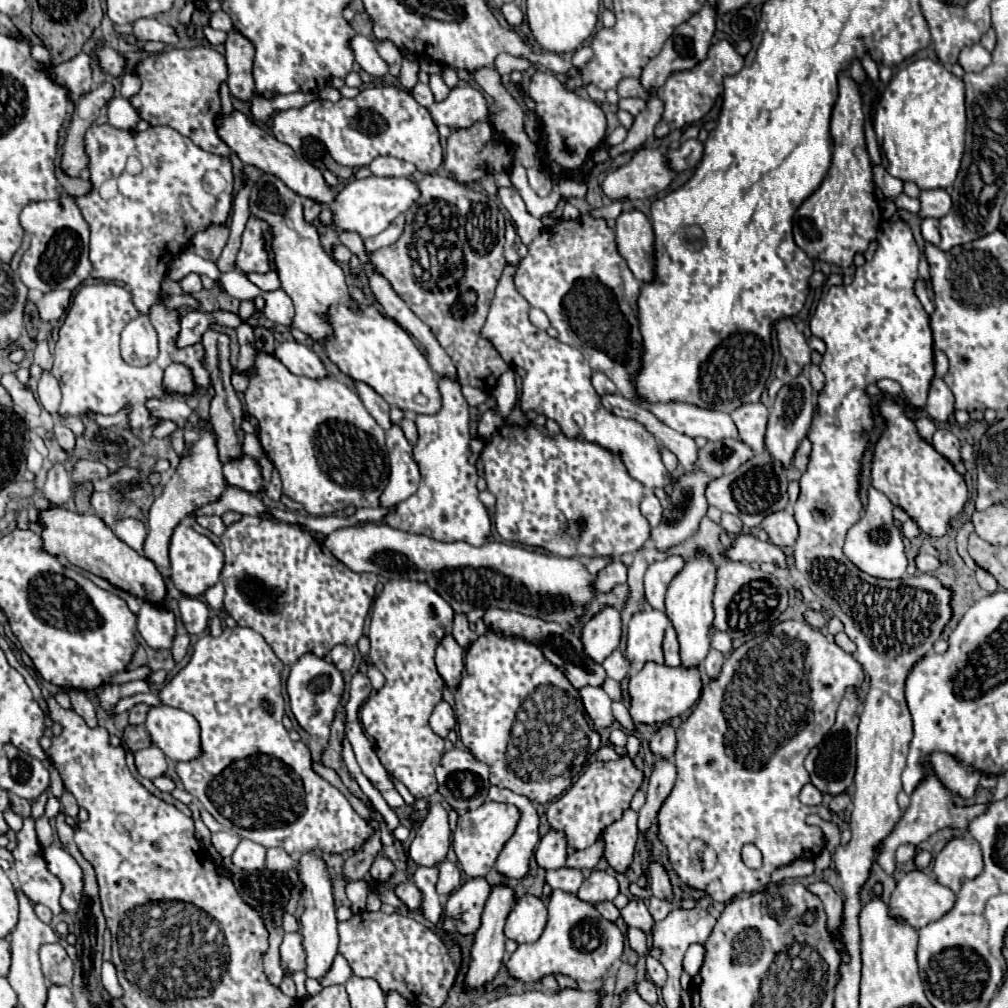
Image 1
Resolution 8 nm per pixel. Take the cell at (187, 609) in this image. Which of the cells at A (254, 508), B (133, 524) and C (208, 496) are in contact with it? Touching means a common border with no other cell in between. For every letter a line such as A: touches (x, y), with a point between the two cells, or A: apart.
A: apart
B: apart
C: apart

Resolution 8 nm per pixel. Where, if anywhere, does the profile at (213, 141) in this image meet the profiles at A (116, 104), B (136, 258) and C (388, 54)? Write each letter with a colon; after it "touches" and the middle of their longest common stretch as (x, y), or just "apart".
A: touches (136, 109)
B: touches (190, 139)
C: apart

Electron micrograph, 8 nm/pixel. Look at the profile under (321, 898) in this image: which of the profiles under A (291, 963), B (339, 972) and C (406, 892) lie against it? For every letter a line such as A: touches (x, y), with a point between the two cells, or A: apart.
A: touches (304, 949)
B: touches (329, 967)
C: apart

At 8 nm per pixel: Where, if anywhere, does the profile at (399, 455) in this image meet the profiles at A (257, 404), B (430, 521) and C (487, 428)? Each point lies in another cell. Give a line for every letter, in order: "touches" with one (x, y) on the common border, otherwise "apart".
A: touches (389, 467)
B: touches (419, 474)
C: apart

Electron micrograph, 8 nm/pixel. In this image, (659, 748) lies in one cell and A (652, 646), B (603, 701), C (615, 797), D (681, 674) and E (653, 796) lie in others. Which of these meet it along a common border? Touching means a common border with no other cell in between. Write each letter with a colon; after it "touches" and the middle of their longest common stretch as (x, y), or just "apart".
A: apart
B: apart
C: apart
D: touches (664, 722)
E: touches (664, 758)

